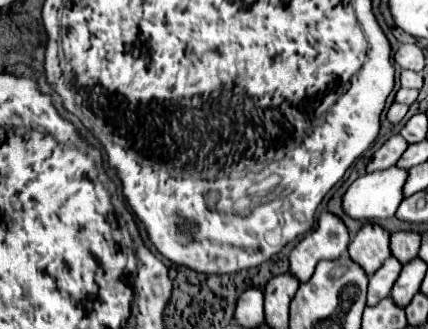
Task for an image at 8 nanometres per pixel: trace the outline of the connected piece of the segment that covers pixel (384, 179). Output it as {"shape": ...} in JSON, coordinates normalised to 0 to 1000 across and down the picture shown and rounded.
{"shape":[[[911,505],[869,529],[841,535],[804,590],[804,644],[832,669],[916,663],[944,602],[953,517]]]}

